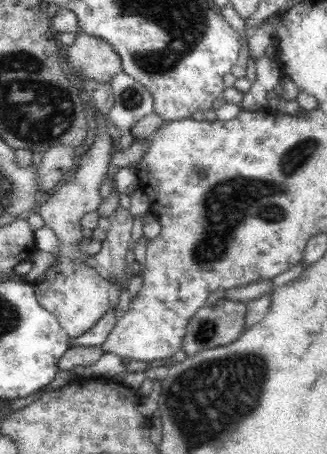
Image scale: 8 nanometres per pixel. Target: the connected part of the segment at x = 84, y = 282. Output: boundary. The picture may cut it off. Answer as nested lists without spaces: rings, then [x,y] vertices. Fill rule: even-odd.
[[[98,120],[98,138],[94,142],[94,146],[90,148],[90,152],[82,158],[80,170],[74,174],[76,180],[64,184],[56,196],[52,196],[46,204],[42,202],[42,208],[38,208],[38,214],[44,218],[46,228],[50,228],[56,236],[58,242],[58,250],[56,250],[56,260],[54,264],[34,282],[30,282],[30,286],[36,290],[36,300],[40,302],[40,306],[48,312],[52,312],[60,326],[64,328],[68,338],[76,338],[76,336],[84,336],[84,332],[88,332],[92,326],[98,324],[98,320],[110,310],[110,282],[106,278],[102,278],[90,264],[88,260],[92,260],[90,254],[82,252],[82,244],[86,240],[84,236],[84,226],[80,224],[82,216],[96,212],[98,204],[102,204],[102,198],[98,194],[98,188],[102,186],[104,174],[106,174],[106,164],[110,164],[108,152],[110,152],[110,138],[104,132],[104,122]]]

